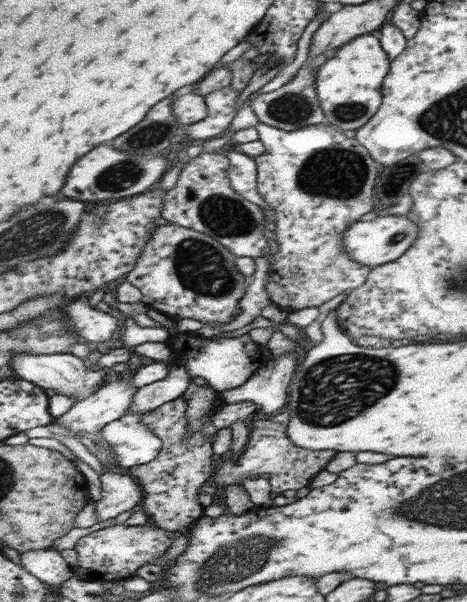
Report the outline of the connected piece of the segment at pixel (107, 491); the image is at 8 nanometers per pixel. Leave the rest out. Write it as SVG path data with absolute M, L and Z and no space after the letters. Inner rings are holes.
M105 472L101 475L102 500L96 501L98 522L116 518L140 505L143 498L140 483L132 475Z

